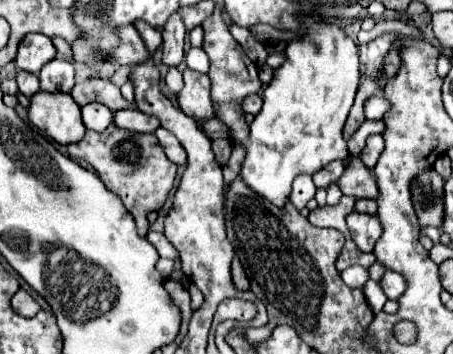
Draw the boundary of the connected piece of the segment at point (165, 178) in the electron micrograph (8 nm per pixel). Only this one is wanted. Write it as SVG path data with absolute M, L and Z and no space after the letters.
M111 124L105 132L87 130L85 138L75 144L69 144L67 150L71 158L87 162L99 174L101 182L111 192L115 192L123 200L125 208L133 214L139 236L147 236L149 230L147 214L153 210L161 210L177 176L177 166L171 164L171 160L167 160L163 148L159 148L157 136L135 134Z

